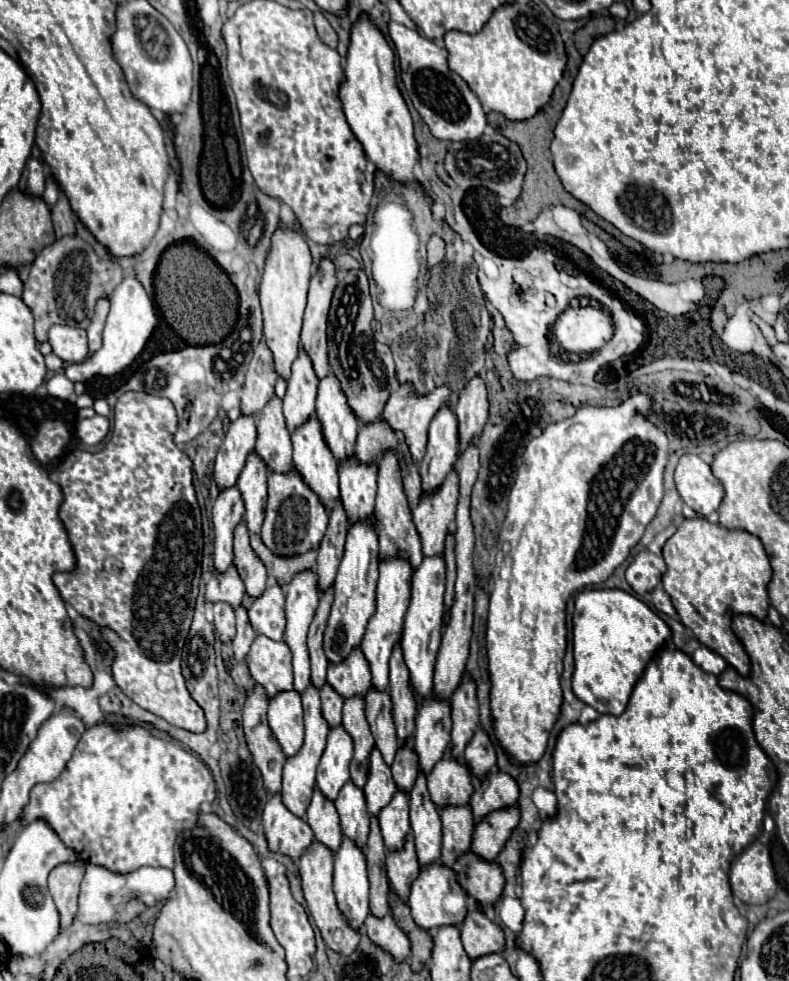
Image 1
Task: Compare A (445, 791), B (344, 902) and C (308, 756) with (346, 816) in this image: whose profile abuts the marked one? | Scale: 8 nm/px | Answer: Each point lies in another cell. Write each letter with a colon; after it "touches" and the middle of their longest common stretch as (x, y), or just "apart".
A: apart
B: touches (353, 842)
C: apart

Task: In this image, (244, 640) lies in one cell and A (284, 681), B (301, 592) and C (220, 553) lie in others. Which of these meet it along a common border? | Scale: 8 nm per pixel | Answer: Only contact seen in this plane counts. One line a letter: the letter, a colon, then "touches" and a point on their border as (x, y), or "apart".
A: touches (249, 648)
B: apart
C: apart

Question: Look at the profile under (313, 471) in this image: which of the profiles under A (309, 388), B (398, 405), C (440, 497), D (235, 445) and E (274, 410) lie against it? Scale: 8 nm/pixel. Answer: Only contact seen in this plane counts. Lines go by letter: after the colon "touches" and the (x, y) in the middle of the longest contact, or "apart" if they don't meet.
A: touches (303, 424)
B: apart
C: apart
D: apart
E: touches (292, 450)

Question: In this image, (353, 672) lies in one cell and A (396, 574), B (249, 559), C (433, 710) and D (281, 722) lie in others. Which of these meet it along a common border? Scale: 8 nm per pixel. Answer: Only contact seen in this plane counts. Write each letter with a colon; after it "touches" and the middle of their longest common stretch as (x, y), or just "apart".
A: touches (367, 665)
B: apart
C: apart
D: apart

